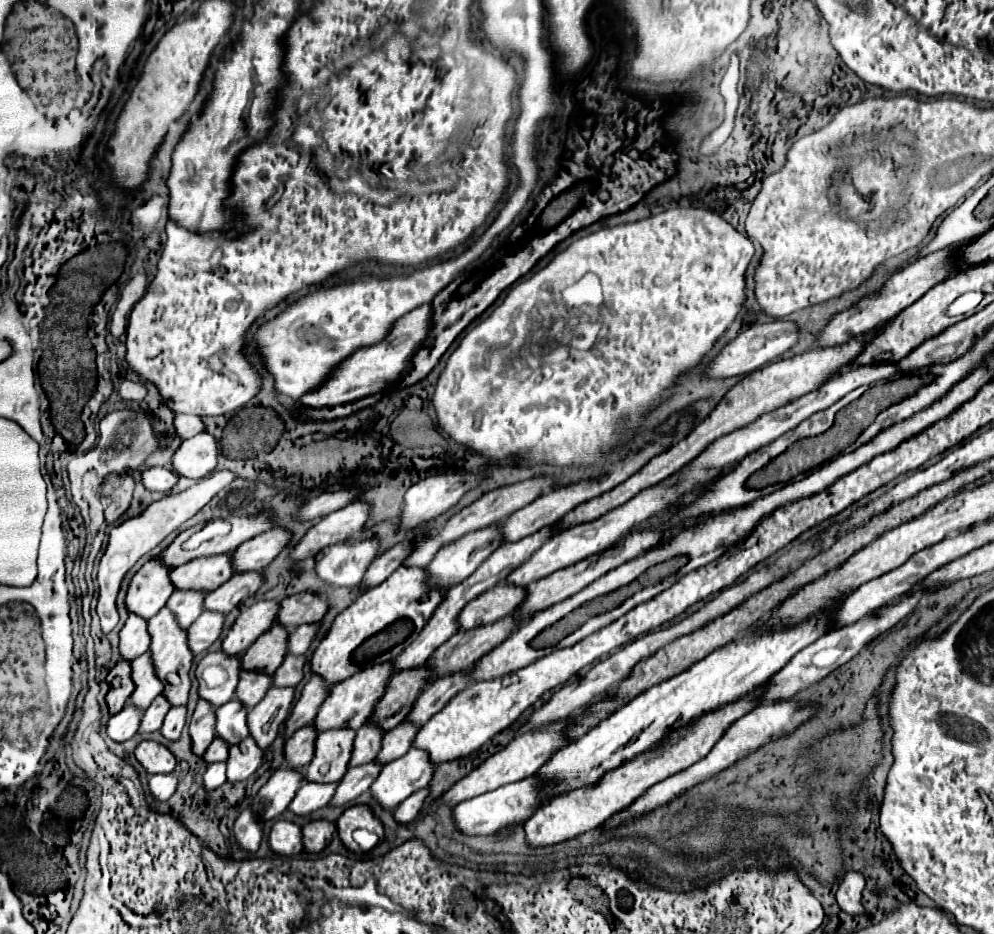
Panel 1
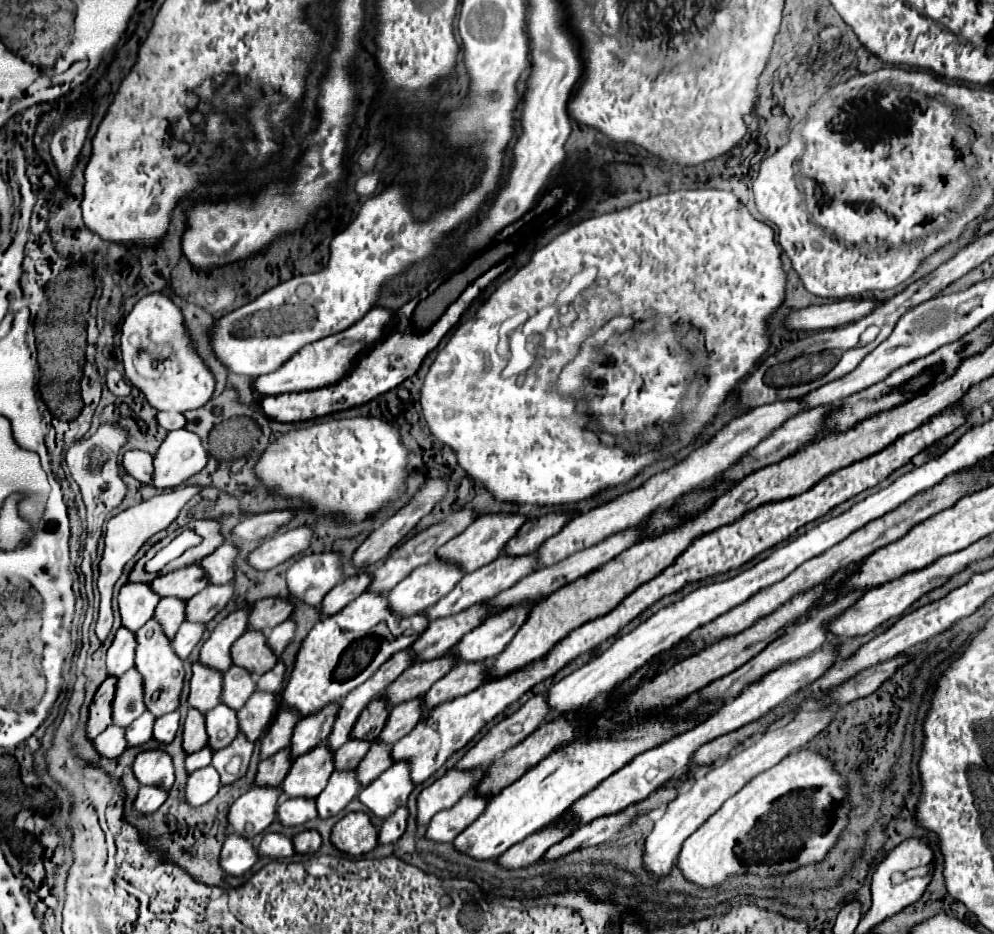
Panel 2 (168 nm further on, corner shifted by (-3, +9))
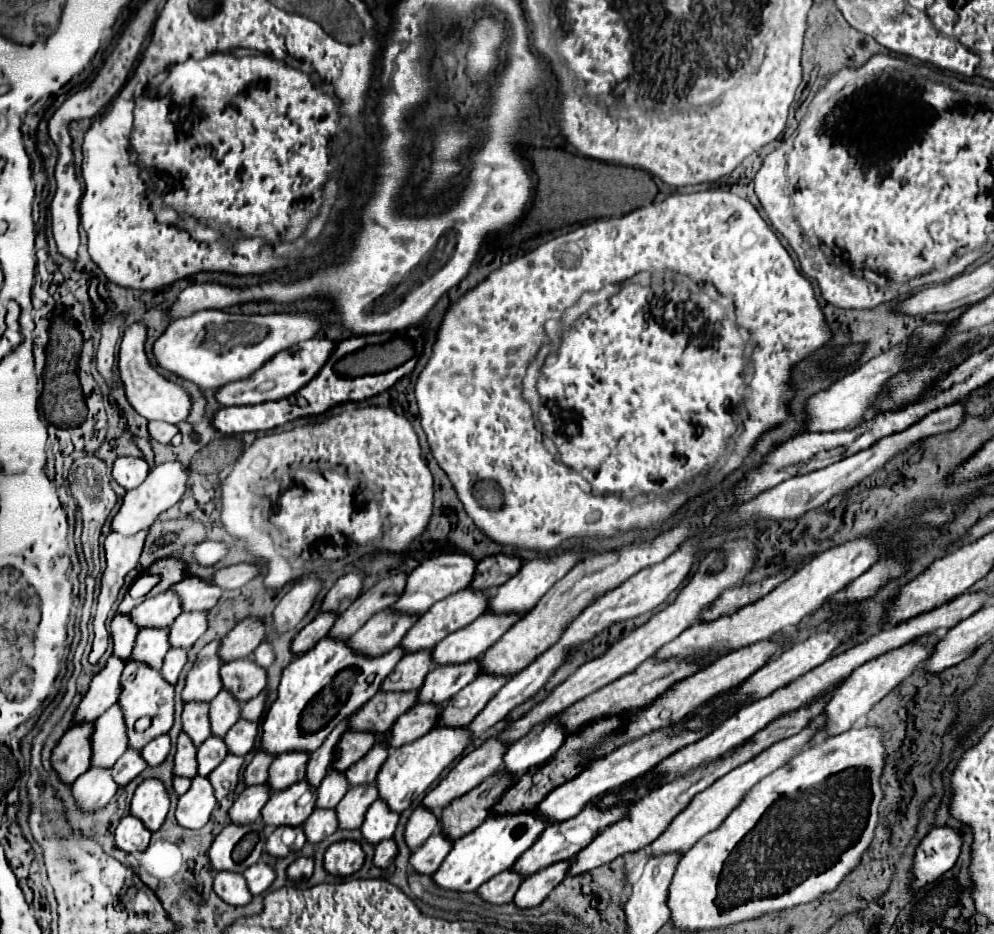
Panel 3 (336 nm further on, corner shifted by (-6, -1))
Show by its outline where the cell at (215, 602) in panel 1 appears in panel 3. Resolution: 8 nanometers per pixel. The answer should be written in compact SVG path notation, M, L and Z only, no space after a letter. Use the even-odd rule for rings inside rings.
M184 612L170 626L172 648L192 648L206 632L206 612Z

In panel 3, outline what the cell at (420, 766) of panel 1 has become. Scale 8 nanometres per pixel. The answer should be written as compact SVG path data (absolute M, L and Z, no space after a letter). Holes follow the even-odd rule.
M376 800L374 806L368 808L364 824L362 824L362 836L370 844L378 844L384 838L390 838L396 830L398 824L398 814L386 806L384 800Z

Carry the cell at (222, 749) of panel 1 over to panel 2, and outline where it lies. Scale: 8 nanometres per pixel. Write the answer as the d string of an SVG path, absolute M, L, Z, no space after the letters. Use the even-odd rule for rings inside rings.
M207 746L203 750L187 756L185 758L185 770L187 770L187 774L191 774L191 772L195 772L199 768L209 766L211 764L211 758L213 758L213 750L207 750Z

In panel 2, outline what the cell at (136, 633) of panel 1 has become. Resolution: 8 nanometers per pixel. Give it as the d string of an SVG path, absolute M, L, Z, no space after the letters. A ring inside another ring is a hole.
M119 628L111 648L107 650L107 674L119 678L133 666L133 658L135 658L135 634Z

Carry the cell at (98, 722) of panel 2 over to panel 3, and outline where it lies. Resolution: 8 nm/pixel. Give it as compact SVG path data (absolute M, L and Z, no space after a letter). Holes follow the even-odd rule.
M94 722L74 724L54 748L52 766L64 782L72 784L82 772L90 768L90 756L92 756L90 736L92 734L94 734Z

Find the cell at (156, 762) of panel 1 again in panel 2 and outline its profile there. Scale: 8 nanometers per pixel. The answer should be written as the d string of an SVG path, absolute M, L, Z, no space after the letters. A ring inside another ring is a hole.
M145 750L135 758L133 774L141 786L159 786L169 792L173 786L173 762L163 750Z

